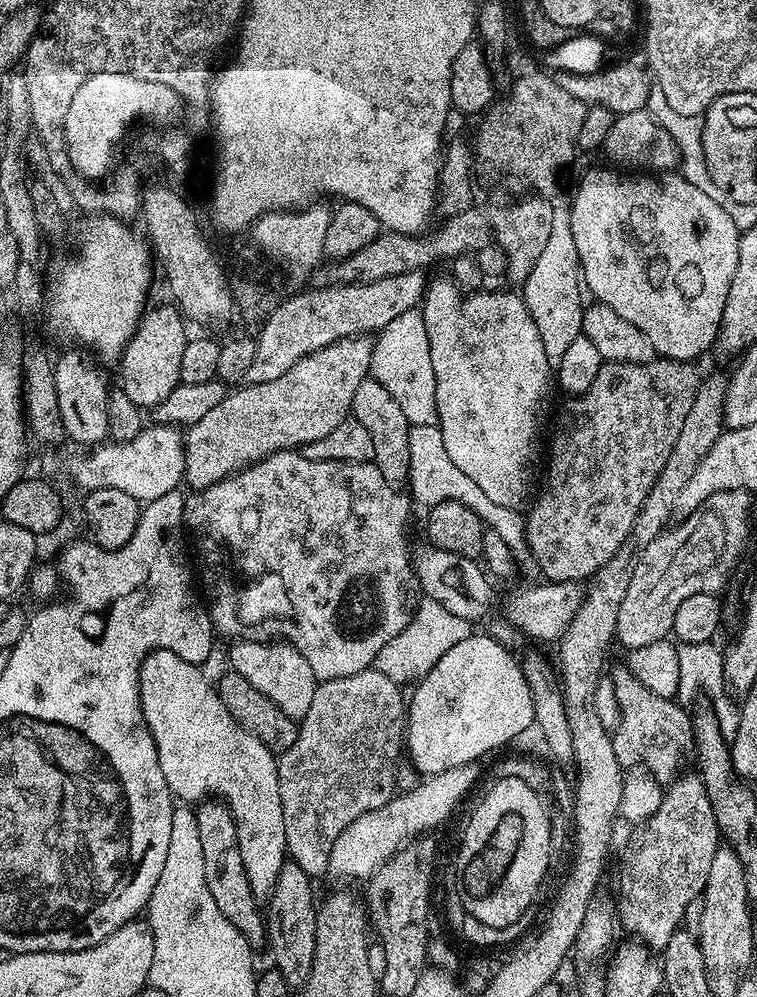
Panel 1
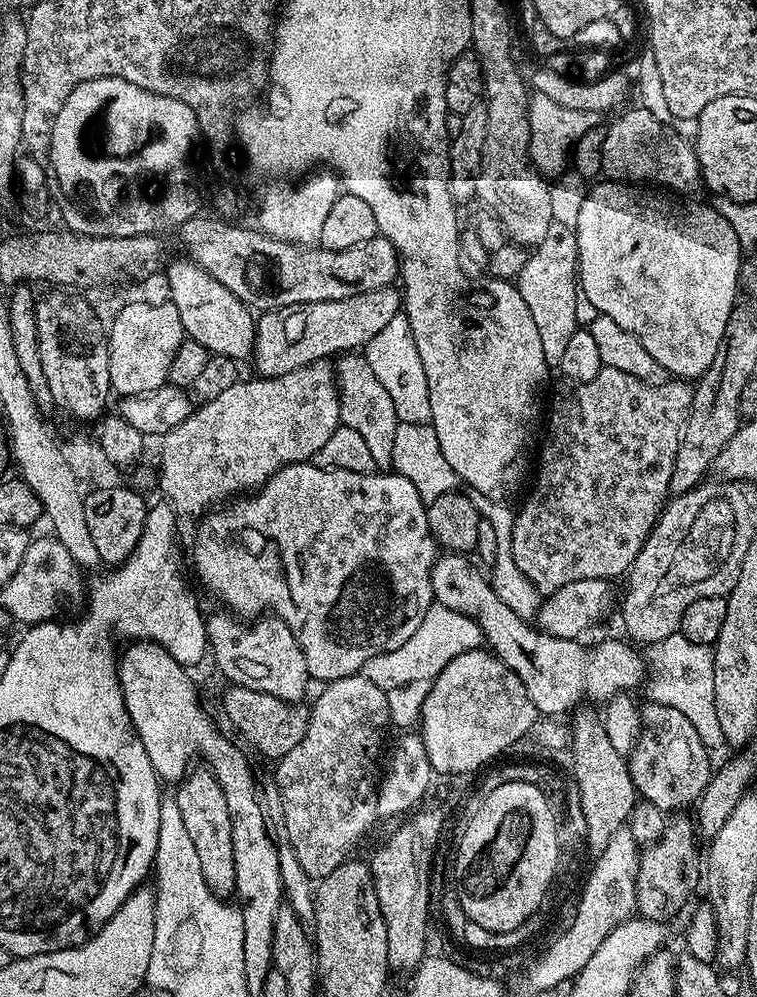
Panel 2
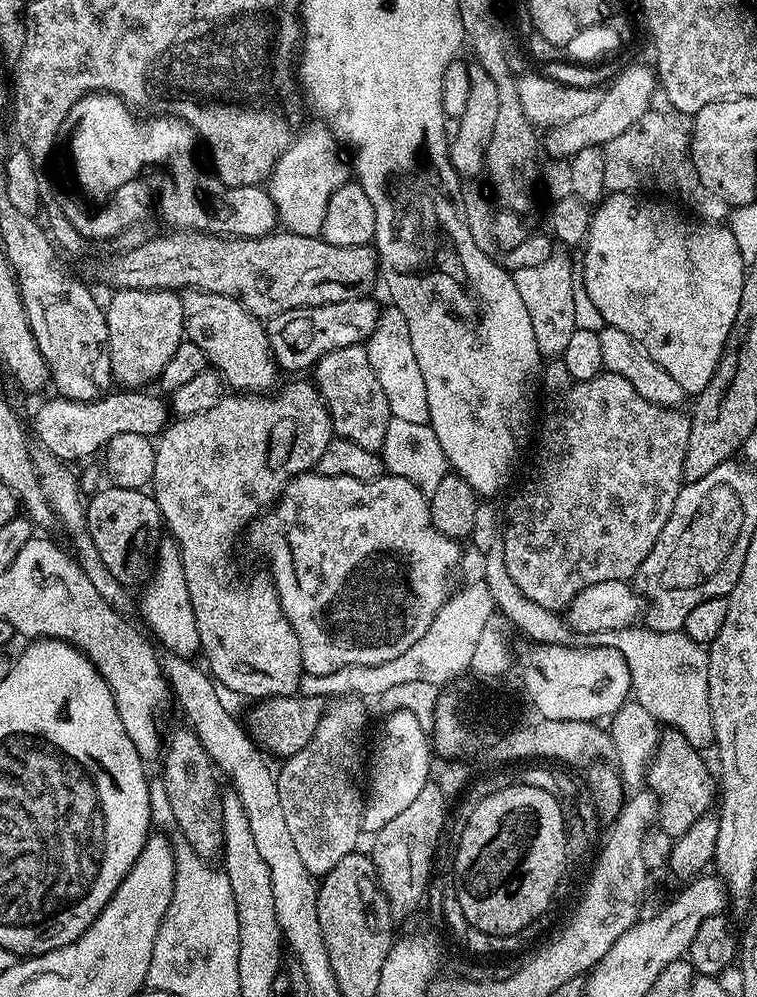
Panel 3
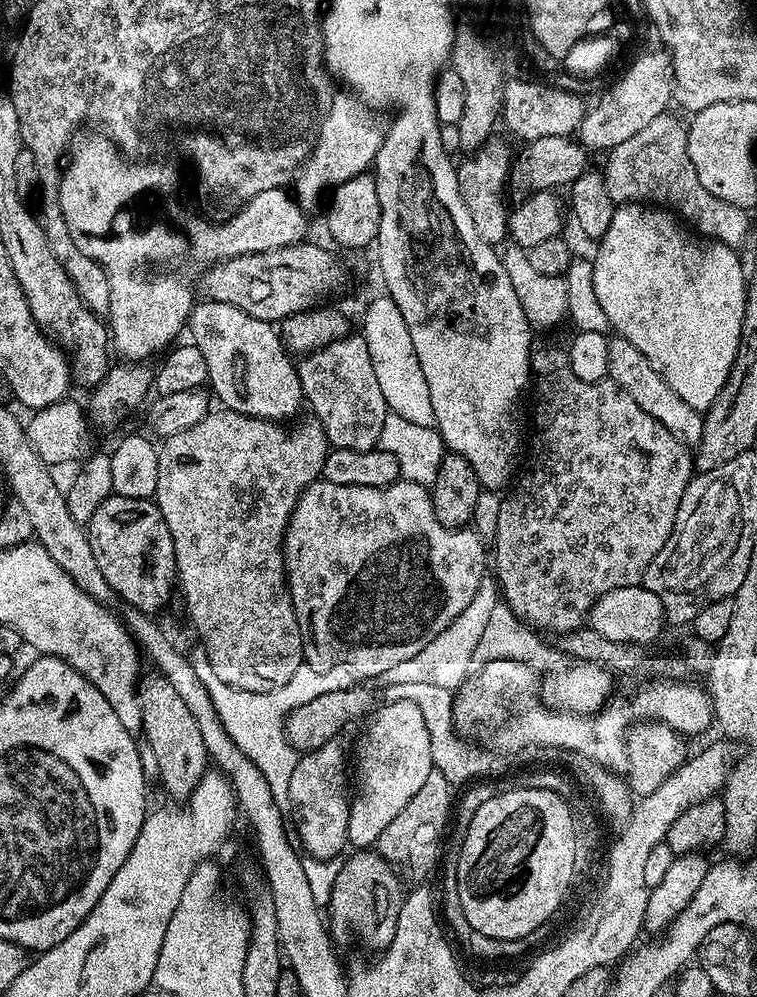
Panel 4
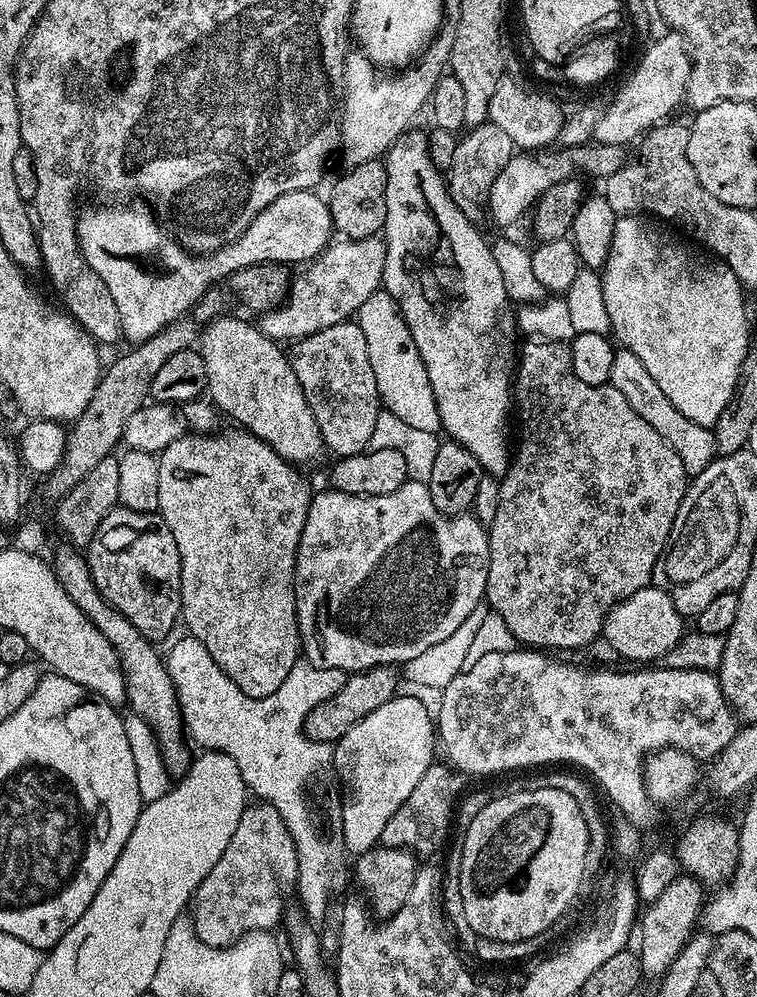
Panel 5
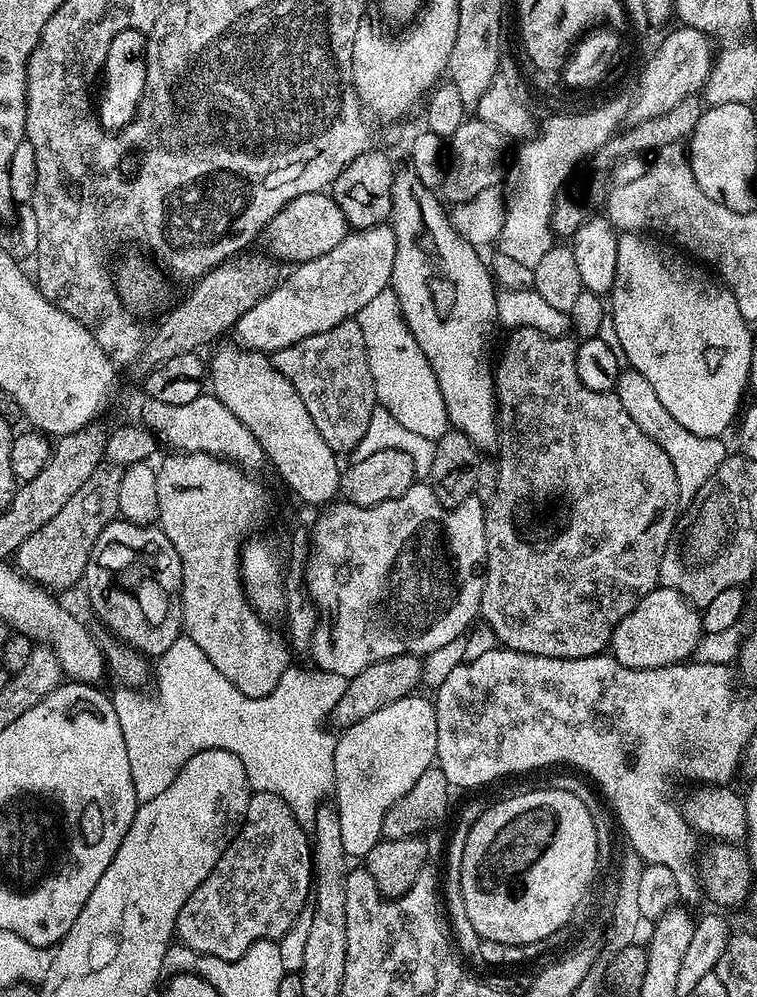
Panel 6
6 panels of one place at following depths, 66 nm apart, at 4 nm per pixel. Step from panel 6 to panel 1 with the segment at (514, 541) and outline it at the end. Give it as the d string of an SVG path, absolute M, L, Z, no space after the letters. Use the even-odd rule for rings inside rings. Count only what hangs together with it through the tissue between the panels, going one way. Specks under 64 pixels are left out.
M654 358L649 364L635 364L634 362L607 361L590 382L590 390L571 397L572 400L560 412L556 420L556 429L552 432L552 441L548 444L548 477L544 480L544 489L536 500L536 505L526 512L525 538L528 540L531 559L536 559L540 572L545 581L577 582L587 581L602 566L617 559L620 547L629 543L634 518L638 518L638 510L642 510L642 502L646 502L646 494L654 486L658 474L662 474L662 466L666 466L666 458L670 458L670 450L674 450L674 442L678 442L678 434L682 434L682 422L686 422L686 413L694 402L694 394L698 390L702 379L701 373L696 373L697 365L686 360L666 360Z

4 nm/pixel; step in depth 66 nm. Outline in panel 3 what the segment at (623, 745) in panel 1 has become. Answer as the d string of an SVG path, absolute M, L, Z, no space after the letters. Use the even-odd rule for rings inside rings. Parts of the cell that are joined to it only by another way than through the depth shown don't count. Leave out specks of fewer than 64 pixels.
M668 730L661 735L656 751L648 762L646 784L658 804L658 827L674 838L686 834L698 818L709 815L718 796L718 784L714 772L708 769L704 757L687 741L682 733Z

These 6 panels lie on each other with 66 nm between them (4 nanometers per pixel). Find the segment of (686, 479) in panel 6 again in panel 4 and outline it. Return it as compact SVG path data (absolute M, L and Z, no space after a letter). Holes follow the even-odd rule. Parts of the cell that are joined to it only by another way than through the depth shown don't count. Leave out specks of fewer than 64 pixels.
M613 335L609 339L608 349L610 350L610 362L607 379L622 390L626 390L626 394L630 394L630 398L634 398L634 402L638 402L638 406L642 406L642 410L650 414L650 418L662 422L662 426L666 426L670 434L674 434L689 446L699 444L704 425L703 415L697 409L686 406L686 402L682 402L682 398L678 398L674 390L670 390L662 374L658 374L658 370L654 370L654 366L646 362L646 354L642 354L638 346L633 346L630 342L626 342L626 338L618 335Z

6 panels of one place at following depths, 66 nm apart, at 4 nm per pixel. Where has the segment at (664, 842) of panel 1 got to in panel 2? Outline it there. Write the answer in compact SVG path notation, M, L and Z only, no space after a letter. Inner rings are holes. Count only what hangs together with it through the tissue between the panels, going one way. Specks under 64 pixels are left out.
M684 814L669 819L664 833L656 844L647 845L640 852L640 865L636 879L636 912L645 920L668 922L684 908L692 896L696 883L702 880L702 852L696 849L698 829ZM680 816L680 817L679 817ZM676 819L677 820L672 820Z

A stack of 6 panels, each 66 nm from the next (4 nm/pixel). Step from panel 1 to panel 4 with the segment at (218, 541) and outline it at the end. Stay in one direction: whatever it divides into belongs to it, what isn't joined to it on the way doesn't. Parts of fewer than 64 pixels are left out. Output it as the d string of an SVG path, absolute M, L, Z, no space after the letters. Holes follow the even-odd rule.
M326 479L315 480L298 498L292 511L288 528L284 532L284 573L288 576L288 589L292 595L292 605L296 611L296 621L300 633L304 636L304 658L311 664L312 669L333 670L343 660L349 660L354 667L360 668L364 676L378 678L390 670L390 666L398 666L398 662L408 662L426 646L428 640L433 639L434 633L443 624L454 622L458 614L474 598L484 572L484 549L486 544L474 531L467 527L447 528L438 522L432 505L432 493L427 487L415 485L404 479L395 480L385 488L374 486L338 486L338 482Z

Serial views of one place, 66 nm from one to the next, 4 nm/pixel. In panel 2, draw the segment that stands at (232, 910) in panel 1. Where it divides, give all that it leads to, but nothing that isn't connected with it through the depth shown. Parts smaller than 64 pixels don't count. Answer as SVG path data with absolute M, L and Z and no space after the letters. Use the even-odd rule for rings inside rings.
M196 766L179 781L174 795L178 802L178 810L182 810L182 819L186 822L186 830L194 842L194 850L198 853L198 862L202 866L202 878L206 878L206 886L217 898L228 898L236 890L236 871L234 870L234 838L230 826L230 810L226 806L226 794L222 794L216 775L207 766Z

